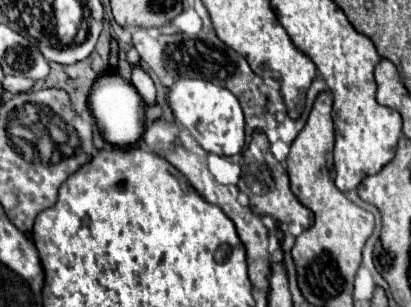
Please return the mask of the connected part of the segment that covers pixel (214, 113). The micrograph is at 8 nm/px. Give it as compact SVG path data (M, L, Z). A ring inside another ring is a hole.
M179 78L169 90L167 100L177 122L183 128L187 128L207 152L219 154L219 156L233 156L241 152L245 144L245 134L243 134L245 120L237 98L227 88L211 84L207 80Z

